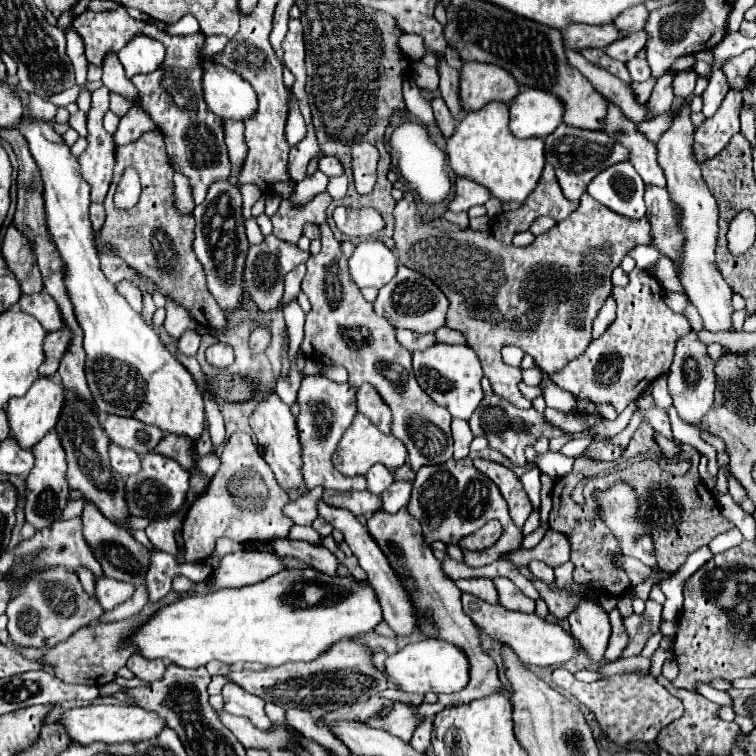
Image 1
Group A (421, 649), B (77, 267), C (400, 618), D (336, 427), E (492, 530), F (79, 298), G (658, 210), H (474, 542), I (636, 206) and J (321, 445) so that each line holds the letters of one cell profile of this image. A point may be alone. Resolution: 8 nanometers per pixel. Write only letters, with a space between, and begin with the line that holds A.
A
B F
C
D J
E H
G
I

